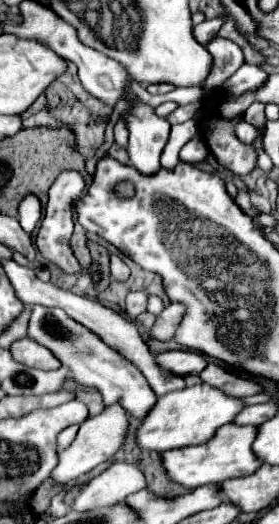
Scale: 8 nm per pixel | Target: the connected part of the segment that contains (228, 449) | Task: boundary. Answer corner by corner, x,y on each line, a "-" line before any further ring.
227,424
225,428
219,428
217,436
213,436
213,440
205,444
185,446
185,448
165,452
163,462
169,472
169,478
191,490
205,484
217,484
229,478
241,478
261,468
261,460
253,454
253,448
251,448
255,438
257,438
257,426

